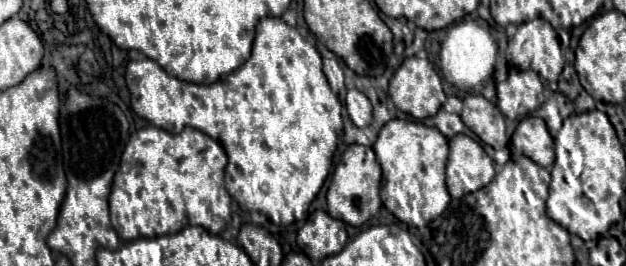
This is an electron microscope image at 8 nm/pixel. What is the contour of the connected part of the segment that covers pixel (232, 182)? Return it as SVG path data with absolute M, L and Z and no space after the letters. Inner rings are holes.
M276 16L262 18L256 28L252 56L244 66L224 76L224 84L192 84L178 80L168 76L150 58L128 64L126 84L132 92L132 108L154 126L174 134L184 126L194 126L214 140L220 136L220 144L228 158L225 187L243 211L261 212L276 224L307 218L308 206L330 173L334 150L342 142L338 138L343 137L344 131L342 104L322 72L322 58L294 26L288 26Z

